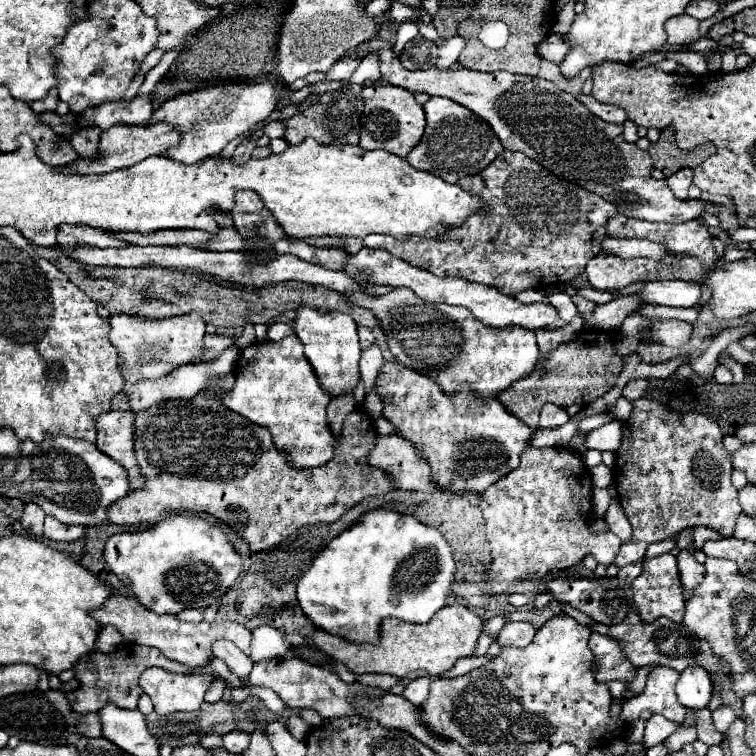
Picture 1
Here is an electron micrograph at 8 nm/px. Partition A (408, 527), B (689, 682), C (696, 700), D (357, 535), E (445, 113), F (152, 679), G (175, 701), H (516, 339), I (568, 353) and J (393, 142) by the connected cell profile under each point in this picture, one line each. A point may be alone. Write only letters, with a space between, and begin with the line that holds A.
A D
B C
E
F G
H
I
J

